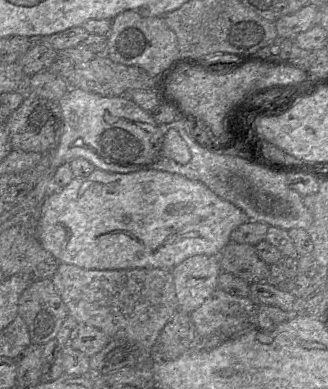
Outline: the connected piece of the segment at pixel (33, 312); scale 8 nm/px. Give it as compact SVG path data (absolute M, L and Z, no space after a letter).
M51 278L33 279L18 300L18 315L25 321L32 344L43 346L56 338L69 315Z

